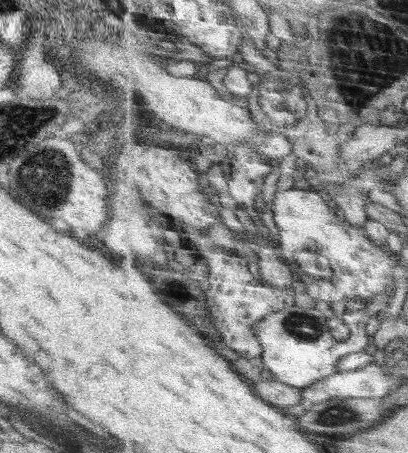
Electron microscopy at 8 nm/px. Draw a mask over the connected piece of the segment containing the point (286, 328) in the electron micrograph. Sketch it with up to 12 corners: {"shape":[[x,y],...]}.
{"shape":[[378,295],[342,314],[352,336],[329,318],[294,305],[257,326],[265,368],[301,389],[338,374],[368,348],[365,326],[392,300]]}

